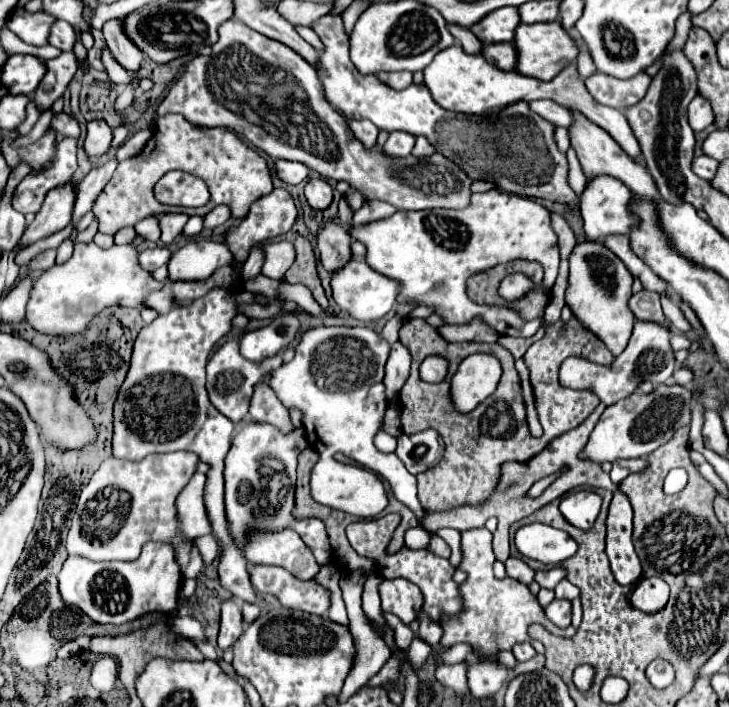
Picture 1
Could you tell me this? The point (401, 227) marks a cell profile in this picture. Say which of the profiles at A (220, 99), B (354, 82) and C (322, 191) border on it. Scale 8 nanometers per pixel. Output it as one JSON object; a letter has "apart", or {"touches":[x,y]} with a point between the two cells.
{"A":{"touches":[437,207]},"B":{"touches":[517,194]},"C":"apart"}

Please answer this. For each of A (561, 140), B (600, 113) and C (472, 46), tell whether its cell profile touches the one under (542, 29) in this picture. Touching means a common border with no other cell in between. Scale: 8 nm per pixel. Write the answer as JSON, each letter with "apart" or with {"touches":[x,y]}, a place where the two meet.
{"A":"apart","B":{"touches":[538,78]},"C":"apart"}

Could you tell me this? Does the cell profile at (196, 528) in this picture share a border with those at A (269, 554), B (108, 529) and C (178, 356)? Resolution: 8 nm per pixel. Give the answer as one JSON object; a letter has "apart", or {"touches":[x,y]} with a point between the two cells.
{"A":"apart","B":{"touches":[177,511]},"C":{"touches":[205,504]}}

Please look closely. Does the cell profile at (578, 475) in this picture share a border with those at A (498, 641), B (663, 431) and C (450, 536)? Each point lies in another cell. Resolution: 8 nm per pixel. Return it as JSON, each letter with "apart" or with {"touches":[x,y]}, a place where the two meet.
{"A":{"touches":[492,547]},"B":{"touches":[587,442]},"C":{"touches":[448,527]}}

